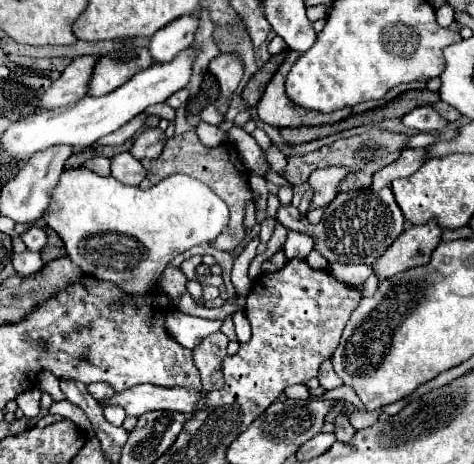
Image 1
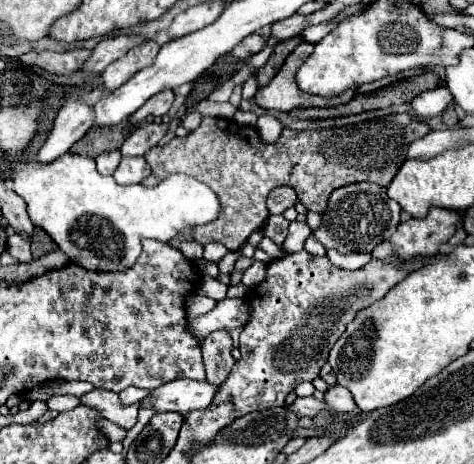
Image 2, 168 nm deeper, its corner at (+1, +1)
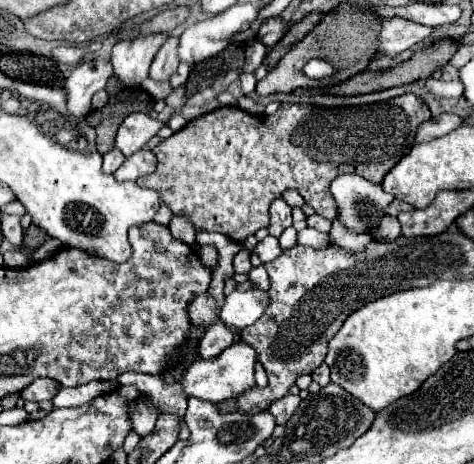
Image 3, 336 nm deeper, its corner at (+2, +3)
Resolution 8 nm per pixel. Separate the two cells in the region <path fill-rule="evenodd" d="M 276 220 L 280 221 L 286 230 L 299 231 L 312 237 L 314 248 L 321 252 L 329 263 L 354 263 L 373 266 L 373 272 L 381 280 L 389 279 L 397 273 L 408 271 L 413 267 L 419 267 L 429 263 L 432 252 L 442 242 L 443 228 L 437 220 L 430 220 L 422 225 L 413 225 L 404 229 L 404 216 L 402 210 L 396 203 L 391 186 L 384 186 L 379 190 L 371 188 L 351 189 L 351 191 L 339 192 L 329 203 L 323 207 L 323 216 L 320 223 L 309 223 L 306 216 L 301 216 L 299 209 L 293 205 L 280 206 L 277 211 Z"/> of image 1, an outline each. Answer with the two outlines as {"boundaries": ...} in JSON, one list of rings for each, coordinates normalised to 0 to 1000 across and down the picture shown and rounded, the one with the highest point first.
{"boundaries":[[[[810,401],[800,409],[783,405],[741,407],[741,412],[715,414],[694,438],[681,446],[681,466],[675,481],[652,481],[646,466],[635,466],[631,450],[618,442],[591,444],[584,455],[582,474],[591,476],[603,496],[631,498],[658,511],[662,534],[677,543],[694,567],[747,567],[787,573],[787,567],[814,543],[814,537],[831,524],[852,494],[852,466],[848,453],[835,438],[825,401]]],[[[922,474],[850,494],[844,509],[787,567],[787,586],[804,603],[905,567],[911,543],[932,522],[935,491]]]]}

